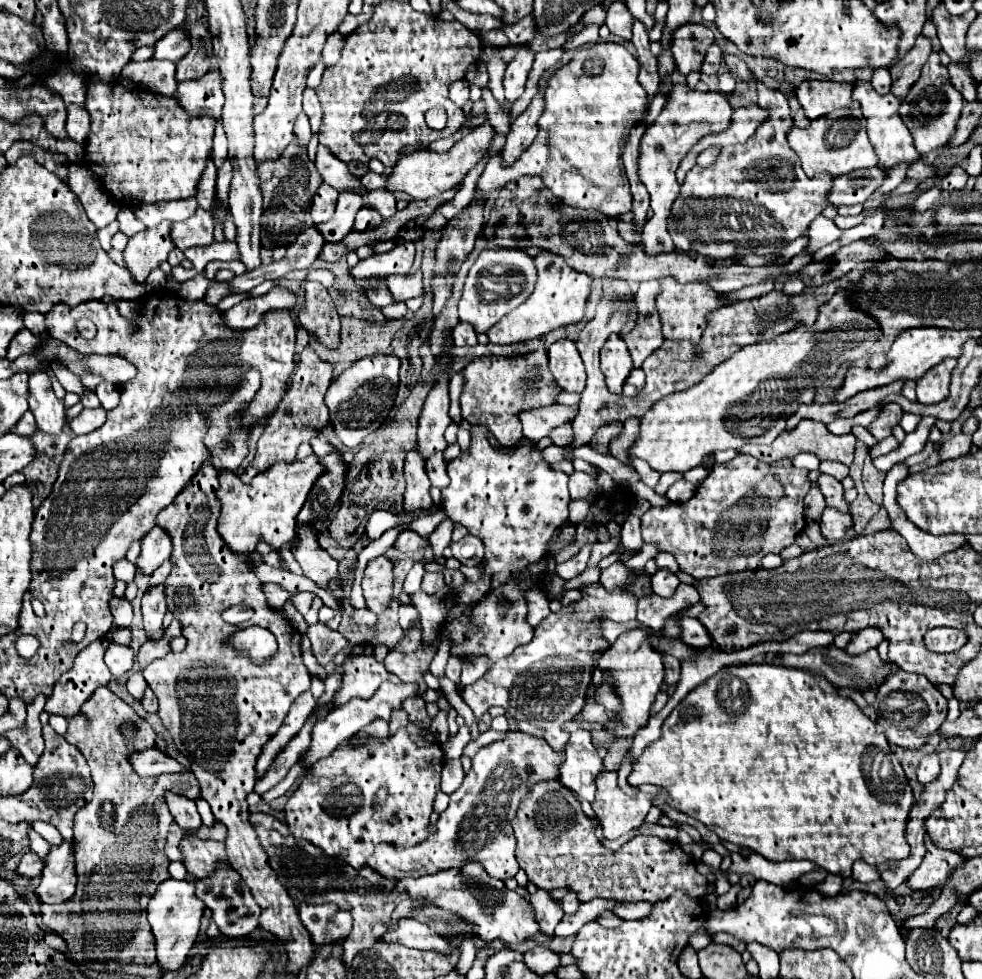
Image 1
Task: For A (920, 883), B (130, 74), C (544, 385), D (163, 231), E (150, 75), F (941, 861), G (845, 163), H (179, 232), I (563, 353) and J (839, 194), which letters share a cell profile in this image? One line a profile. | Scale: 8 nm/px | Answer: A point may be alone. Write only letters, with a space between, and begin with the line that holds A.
A F
B E
C
D
G
H
I
J

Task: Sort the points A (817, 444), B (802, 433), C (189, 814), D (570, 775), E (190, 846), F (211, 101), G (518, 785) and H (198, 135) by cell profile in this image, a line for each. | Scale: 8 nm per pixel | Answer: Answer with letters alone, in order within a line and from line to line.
A B
C
D
E
F
G
H

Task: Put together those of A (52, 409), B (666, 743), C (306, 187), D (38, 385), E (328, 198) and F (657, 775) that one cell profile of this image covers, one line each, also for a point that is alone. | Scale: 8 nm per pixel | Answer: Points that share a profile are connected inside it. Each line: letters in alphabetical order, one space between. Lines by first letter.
A D
B F
C
E

